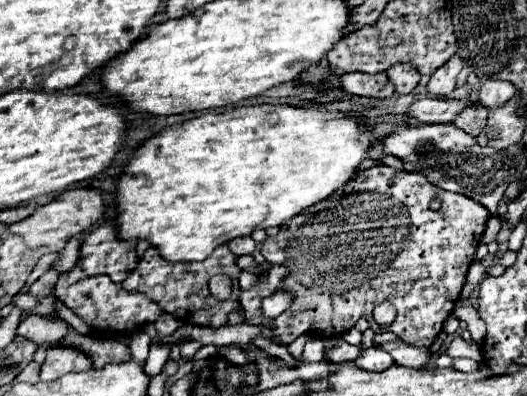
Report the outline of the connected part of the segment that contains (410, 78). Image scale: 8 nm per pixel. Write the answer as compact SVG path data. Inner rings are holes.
M398 63L398 65L392 65L388 71L386 71L388 79L392 79L392 83L396 85L396 93L410 93L418 81L420 81L420 73L416 71L416 67L412 67L412 63Z

